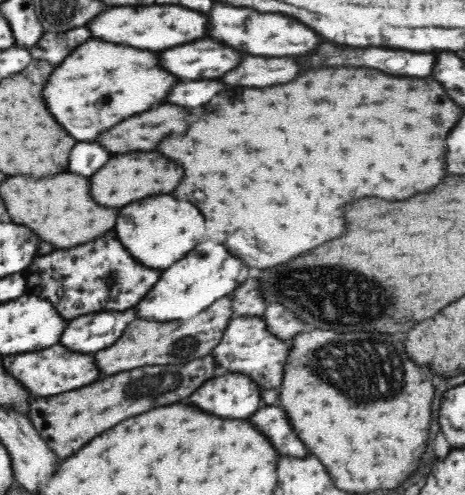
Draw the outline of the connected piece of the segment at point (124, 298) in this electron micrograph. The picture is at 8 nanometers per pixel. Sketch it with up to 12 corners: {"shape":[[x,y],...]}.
{"shape":[[110,230],[24,270],[66,320],[134,308],[160,272]]}

